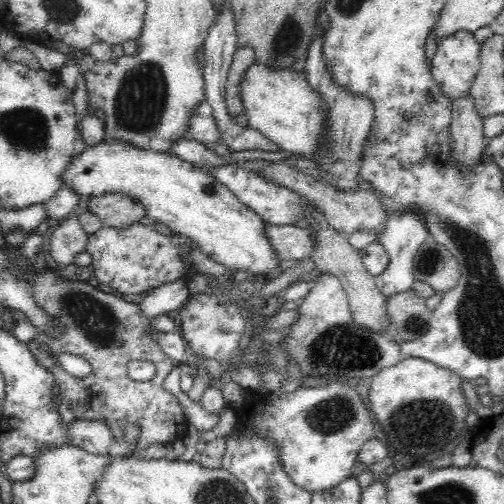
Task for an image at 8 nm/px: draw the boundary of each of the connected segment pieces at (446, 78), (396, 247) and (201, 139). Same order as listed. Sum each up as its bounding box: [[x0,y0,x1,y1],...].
[[430,30,481,102],[374,209,430,298],[188,100,222,148]]

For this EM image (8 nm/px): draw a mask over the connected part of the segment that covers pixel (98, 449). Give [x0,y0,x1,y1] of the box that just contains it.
[67,419,112,455]

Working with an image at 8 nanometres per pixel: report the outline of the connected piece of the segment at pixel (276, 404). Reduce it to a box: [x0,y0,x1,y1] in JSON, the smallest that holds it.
[251,380,374,493]

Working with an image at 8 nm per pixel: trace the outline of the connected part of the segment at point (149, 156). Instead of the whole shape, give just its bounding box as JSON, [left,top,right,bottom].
[62,139,281,277]

